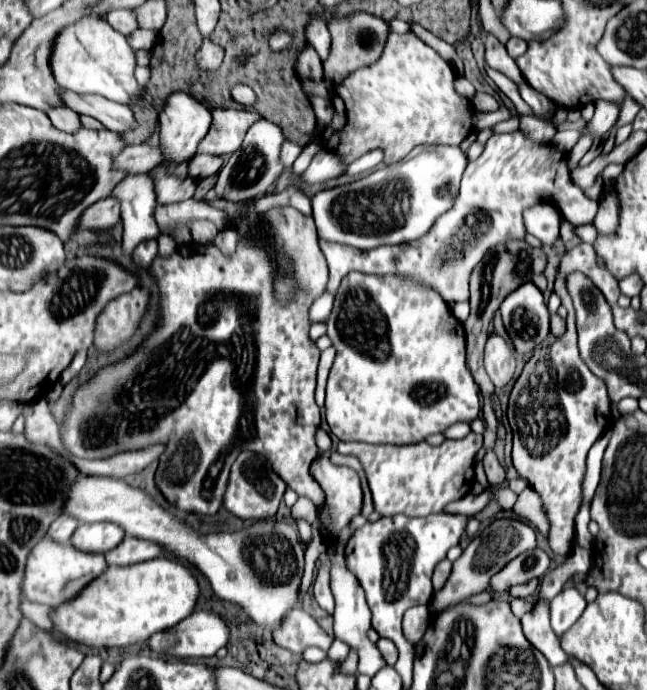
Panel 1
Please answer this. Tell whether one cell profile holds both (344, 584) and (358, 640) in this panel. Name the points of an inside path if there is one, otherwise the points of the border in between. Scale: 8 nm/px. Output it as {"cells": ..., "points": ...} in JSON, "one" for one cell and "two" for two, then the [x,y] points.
{"cells":"one","points":[[348,613]]}

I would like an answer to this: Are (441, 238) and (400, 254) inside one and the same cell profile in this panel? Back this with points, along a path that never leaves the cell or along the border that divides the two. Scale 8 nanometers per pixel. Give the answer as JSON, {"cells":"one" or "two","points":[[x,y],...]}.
{"cells":"one","points":[[416,271]]}

